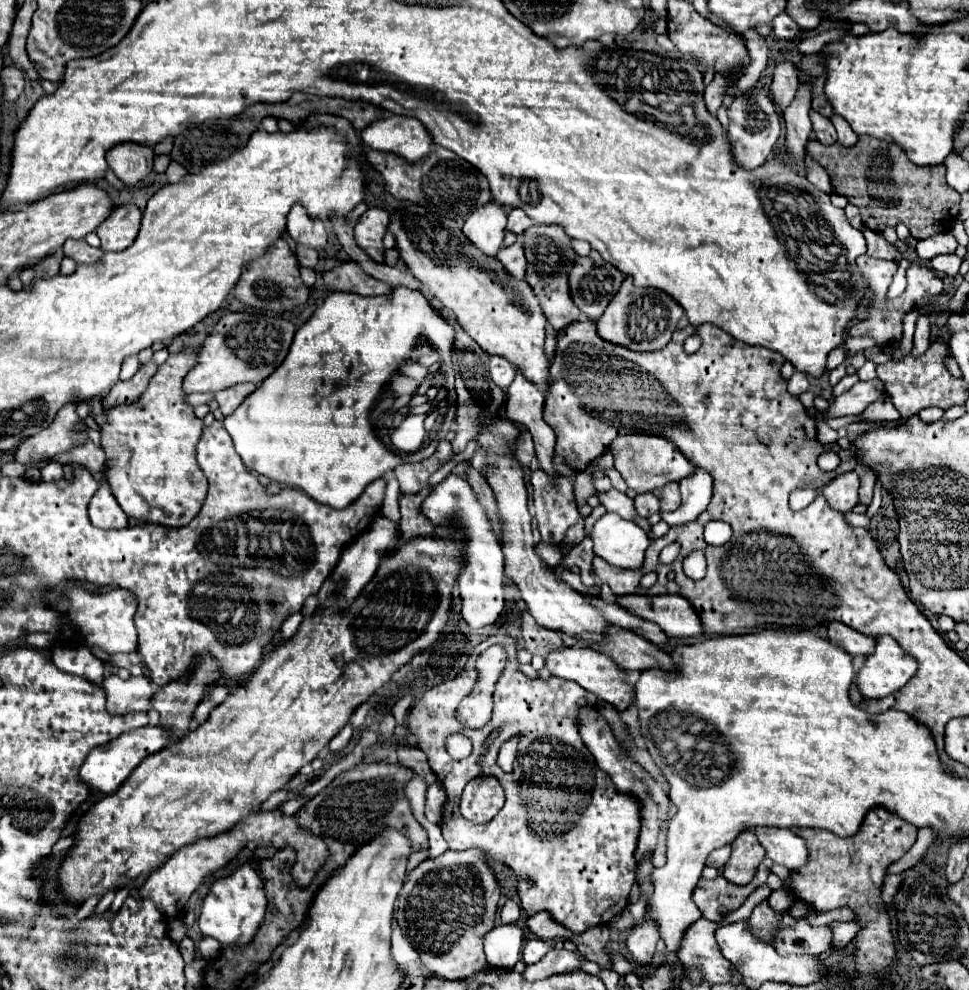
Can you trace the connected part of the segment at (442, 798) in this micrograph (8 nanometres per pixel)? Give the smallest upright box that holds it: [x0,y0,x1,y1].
[426,781,446,821]

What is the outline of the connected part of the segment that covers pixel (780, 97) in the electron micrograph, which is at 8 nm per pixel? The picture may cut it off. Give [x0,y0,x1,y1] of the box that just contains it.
[770,61,798,109]

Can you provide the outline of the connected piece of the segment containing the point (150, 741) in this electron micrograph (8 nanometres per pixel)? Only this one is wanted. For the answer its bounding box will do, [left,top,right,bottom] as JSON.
[80,725,172,793]

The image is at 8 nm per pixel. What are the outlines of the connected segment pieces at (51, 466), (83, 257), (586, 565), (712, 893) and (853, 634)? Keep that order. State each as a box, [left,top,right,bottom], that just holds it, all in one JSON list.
[[42,461,62,481],[64,239,104,263],[562,537,596,587],[694,859,772,921],[828,621,876,655]]

